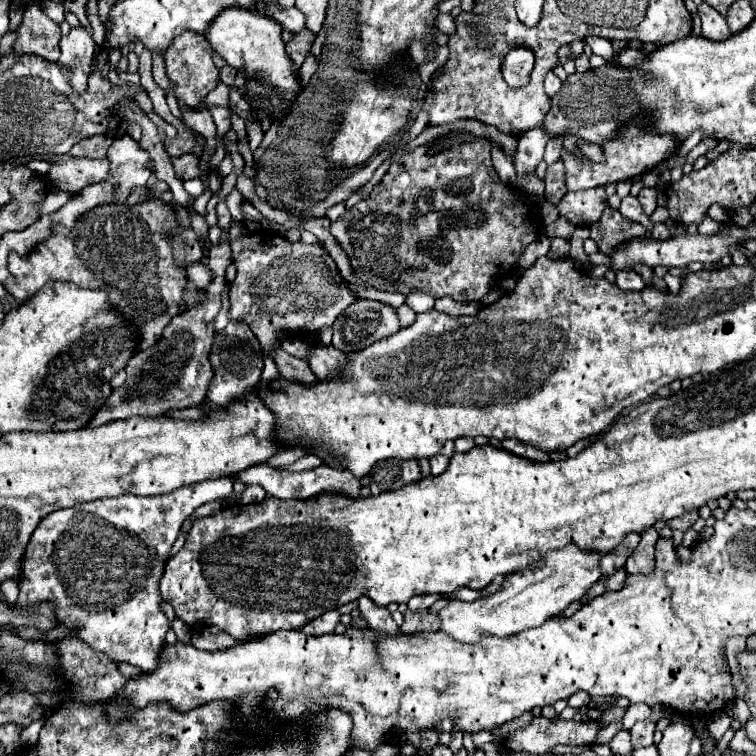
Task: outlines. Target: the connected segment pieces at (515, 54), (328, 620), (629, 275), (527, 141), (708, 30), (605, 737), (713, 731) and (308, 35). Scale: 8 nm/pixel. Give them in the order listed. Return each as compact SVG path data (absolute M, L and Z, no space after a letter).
M514 48L512 52L508 52L508 56L504 60L504 66L502 66L504 80L512 88L524 86L530 80L532 66L534 66L532 50L530 48Z
M338 610L326 612L326 614L318 616L316 620L308 622L308 624L302 628L302 632L306 632L306 634L312 634L312 636L330 634L330 632L334 632L334 630L336 630L336 626L338 626L338 622L340 622L340 616L342 616L342 614L340 614Z
M626 270L617 271L616 286L620 290L644 290L646 288L644 280L636 272L632 272L632 270L628 270L628 272Z
M532 128L524 132L524 136L518 138L518 150L514 154L516 174L518 178L524 178L536 170L536 166L542 162L544 146L550 138L542 128Z
M702 2L698 6L698 16L702 20L702 36L710 40L726 40L732 32L726 26L726 18L718 14L710 4Z
M612 722L612 724L604 726L604 728L600 728L600 732L596 736L596 744L608 744L620 730L622 730L620 722Z
M724 716L717 718L708 724L708 731L716 742L720 740L724 733L731 727L730 724L732 723L732 721L732 717Z
M302 30L300 34L296 34L296 36L294 36L294 40L290 40L290 42L286 44L286 50L288 50L290 58L294 60L296 68L300 68L300 66L302 66L302 62L304 62L304 58L306 58L308 50L312 48L314 38L316 38L316 36L314 36L310 30Z

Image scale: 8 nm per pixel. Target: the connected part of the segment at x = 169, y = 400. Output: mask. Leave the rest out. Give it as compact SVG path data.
M228 244L208 248L208 266L214 272L210 286L218 286L218 294L206 304L202 320L196 320L190 312L182 312L172 318L168 328L164 328L162 338L148 350L132 356L128 360L128 386L112 390L112 396L92 418L88 426L102 426L114 420L130 416L160 416L168 408L190 408L200 406L206 398L208 386L212 382L212 364L208 360L212 340L214 340L214 318L222 308L222 290L226 288L224 270L232 262L232 252Z

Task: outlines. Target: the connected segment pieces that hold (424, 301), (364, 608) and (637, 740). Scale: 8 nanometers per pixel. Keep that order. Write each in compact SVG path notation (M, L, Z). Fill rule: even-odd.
M410 292L410 294L406 294L406 304L408 304L416 314L422 314L422 312L432 310L434 298L428 296L428 294L422 294L422 292Z
M360 596L358 604L360 604L358 608L360 608L360 612L362 612L362 618L368 622L368 626L370 626L372 630L382 632L382 634L388 632L388 636L394 636L394 634L398 632L396 622L392 620L390 612L388 612L384 606L372 604L372 600L368 600L368 596Z
M652 720L636 722L630 728L632 746L650 746L650 744L654 744L654 730L656 730L656 722L652 722Z

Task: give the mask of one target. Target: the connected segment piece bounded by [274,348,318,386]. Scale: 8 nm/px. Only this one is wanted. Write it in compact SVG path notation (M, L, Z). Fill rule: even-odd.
M282 348L278 350L278 354L274 354L274 362L278 364L282 376L288 378L288 380L292 380L292 382L298 382L302 386L312 386L318 380L316 376L312 376L306 360L294 358L294 356L286 354Z

